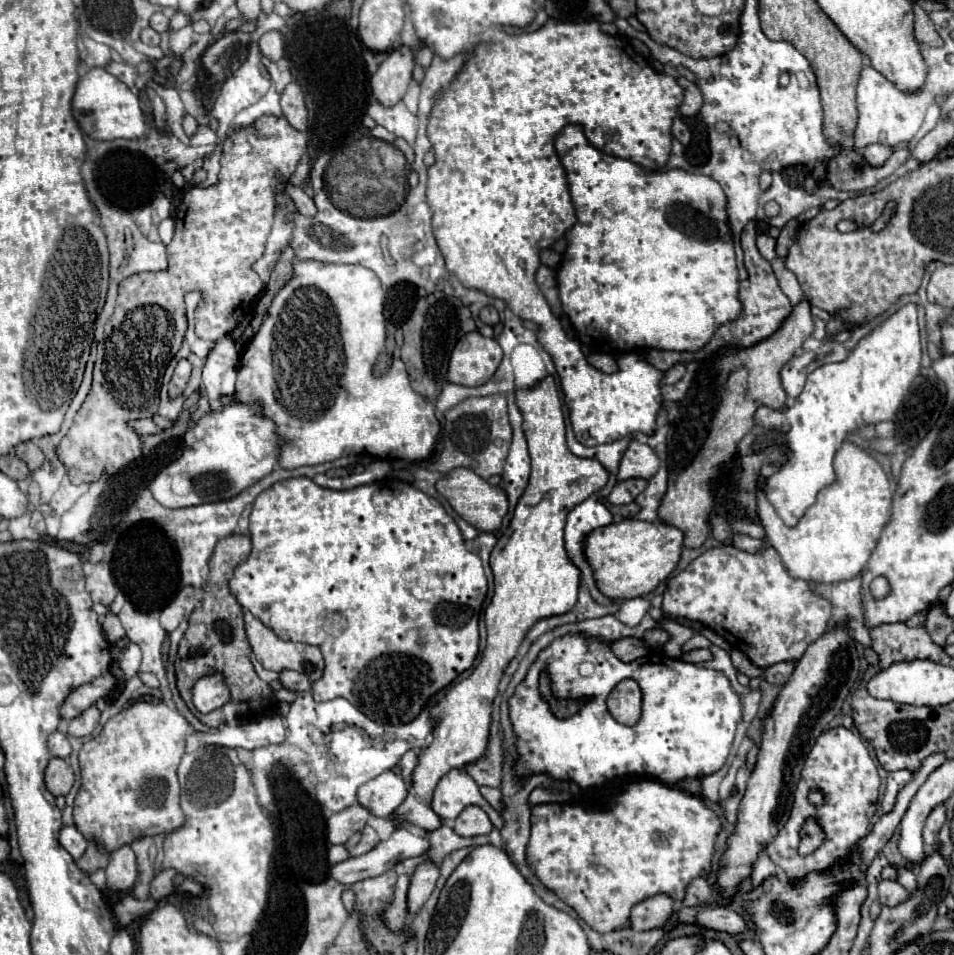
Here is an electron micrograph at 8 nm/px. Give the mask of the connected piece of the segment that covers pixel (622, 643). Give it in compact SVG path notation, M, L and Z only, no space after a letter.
M619 638L611 642L611 650L623 662L633 662L639 656L645 656L649 652L647 646L643 646L643 642L637 638Z

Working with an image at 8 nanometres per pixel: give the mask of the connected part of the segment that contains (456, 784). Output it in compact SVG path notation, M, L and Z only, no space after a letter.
M451 770L449 774L445 774L433 794L433 810L443 818L457 818L459 812L467 806L479 806L487 812L491 824L495 828L501 830L503 826L503 818L501 814L491 808L491 804L481 796L479 786L475 784L475 780L461 770Z

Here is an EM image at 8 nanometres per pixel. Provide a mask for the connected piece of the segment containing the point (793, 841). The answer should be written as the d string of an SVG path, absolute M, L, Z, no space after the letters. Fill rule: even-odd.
M833 728L823 732L805 766L801 772L801 780L797 784L795 792L795 802L789 812L789 820L785 826L777 832L777 836L771 840L771 844L765 846L765 852L771 856L771 860L785 870L785 874L791 880L801 880L809 872L819 872L827 870L839 860L845 860L849 850L867 834L869 818L865 814L867 806L877 802L877 792L879 792L879 774L877 766L873 764L869 750L861 742L859 736L855 736L847 728ZM811 788L821 788L825 792L825 804L823 806L811 806L807 802L807 794ZM807 818L815 818L819 824L823 824L825 832L825 842L809 856L799 856L797 854L797 844L799 844L799 832L801 826L805 824Z

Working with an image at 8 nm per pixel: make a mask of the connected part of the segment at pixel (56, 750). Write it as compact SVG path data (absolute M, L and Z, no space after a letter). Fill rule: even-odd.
M53 732L53 734L49 736L49 750L51 750L51 754L57 756L57 758L69 758L69 754L71 754L71 744L69 744L69 740L67 740L65 734Z

